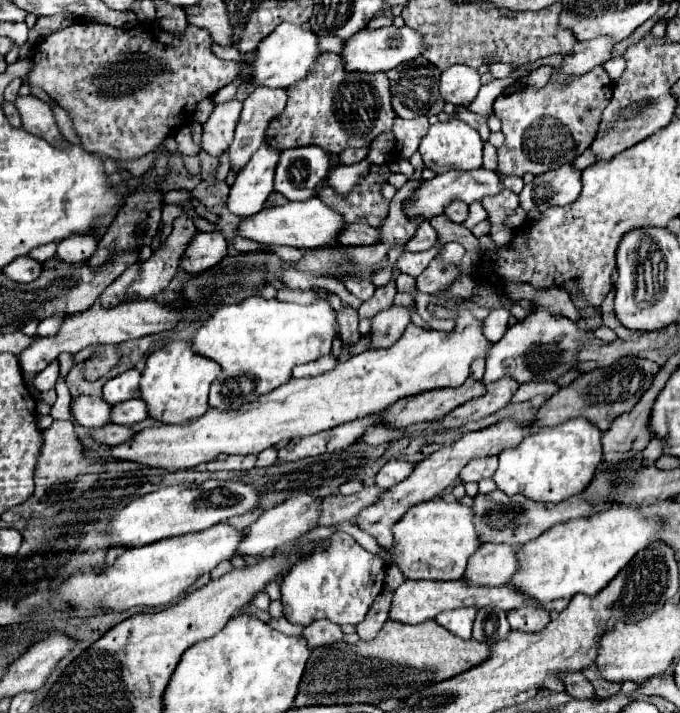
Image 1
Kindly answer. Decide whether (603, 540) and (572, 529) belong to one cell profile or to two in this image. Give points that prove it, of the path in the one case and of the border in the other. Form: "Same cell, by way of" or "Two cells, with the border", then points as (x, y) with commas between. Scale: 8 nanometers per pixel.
Same cell, by way of (590, 528)

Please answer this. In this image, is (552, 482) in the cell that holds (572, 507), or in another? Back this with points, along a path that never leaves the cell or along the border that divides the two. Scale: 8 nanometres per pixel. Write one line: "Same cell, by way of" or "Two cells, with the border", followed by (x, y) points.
Two cells, with the border (497, 489), (510, 497), (522, 494), (537, 502), (562, 502), (571, 496), (582, 494), (589, 487), (590, 481), (593, 481), (594, 473), (603, 464)

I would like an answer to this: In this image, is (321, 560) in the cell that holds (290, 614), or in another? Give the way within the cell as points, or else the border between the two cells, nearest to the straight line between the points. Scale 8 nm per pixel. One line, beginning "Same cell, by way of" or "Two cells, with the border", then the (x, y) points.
Same cell, by way of (305, 600)

